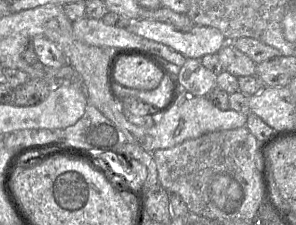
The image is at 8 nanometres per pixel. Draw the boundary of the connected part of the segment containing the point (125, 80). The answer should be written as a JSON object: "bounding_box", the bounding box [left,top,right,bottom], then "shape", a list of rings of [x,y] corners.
{"bounding_box":[115,56,163,91],"shape":[[[123,56],[115,67],[115,84],[141,91],[155,89],[163,76],[161,71],[150,61],[141,56]]]}

